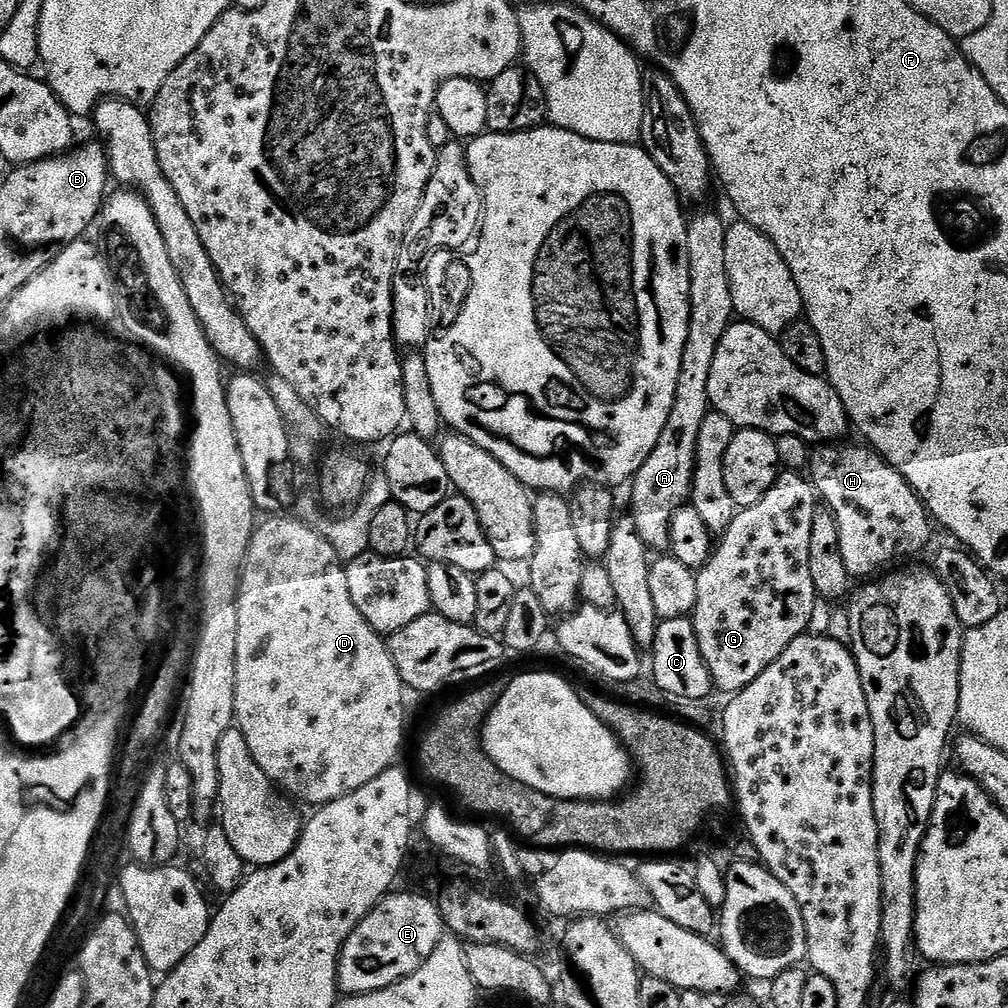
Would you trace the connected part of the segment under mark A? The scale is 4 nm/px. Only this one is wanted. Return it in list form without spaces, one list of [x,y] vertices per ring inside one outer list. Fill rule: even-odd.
[[[700,212],[691,217],[687,230],[687,257],[690,261],[691,314],[686,334],[686,346],[682,350],[682,370],[678,370],[678,390],[674,394],[674,406],[658,446],[642,462],[630,481],[632,488],[631,515],[635,517],[637,534],[649,550],[668,548],[670,522],[679,508],[689,503],[692,480],[696,470],[696,447],[703,420],[710,405],[707,386],[710,368],[718,351],[718,344],[734,323],[733,295],[730,293],[729,272],[726,270],[727,223],[714,212]]]

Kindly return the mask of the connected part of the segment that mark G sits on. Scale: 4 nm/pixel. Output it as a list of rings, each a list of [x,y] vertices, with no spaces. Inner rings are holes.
[[[783,471],[758,503],[735,513],[713,547],[712,555],[695,573],[697,604],[691,622],[698,634],[698,646],[712,675],[712,683],[719,691],[721,688],[727,694],[735,694],[750,686],[750,682],[754,682],[754,678],[758,678],[758,674],[762,674],[794,638],[809,631],[808,623],[818,597],[810,576],[810,530],[814,527],[817,507],[818,495],[812,482],[797,471]]]

